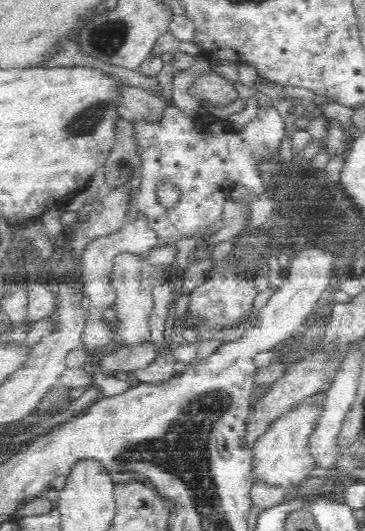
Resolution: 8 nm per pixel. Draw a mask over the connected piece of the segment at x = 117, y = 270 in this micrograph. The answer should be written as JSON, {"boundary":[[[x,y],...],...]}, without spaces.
{"boundary":[[[125,253],[115,257],[111,270],[111,286],[116,296],[112,307],[115,313],[114,331],[119,335],[118,342],[125,348],[152,344],[149,318],[155,312],[155,300],[151,294],[154,283],[148,275],[148,270],[149,265],[141,263],[135,254]]]}

